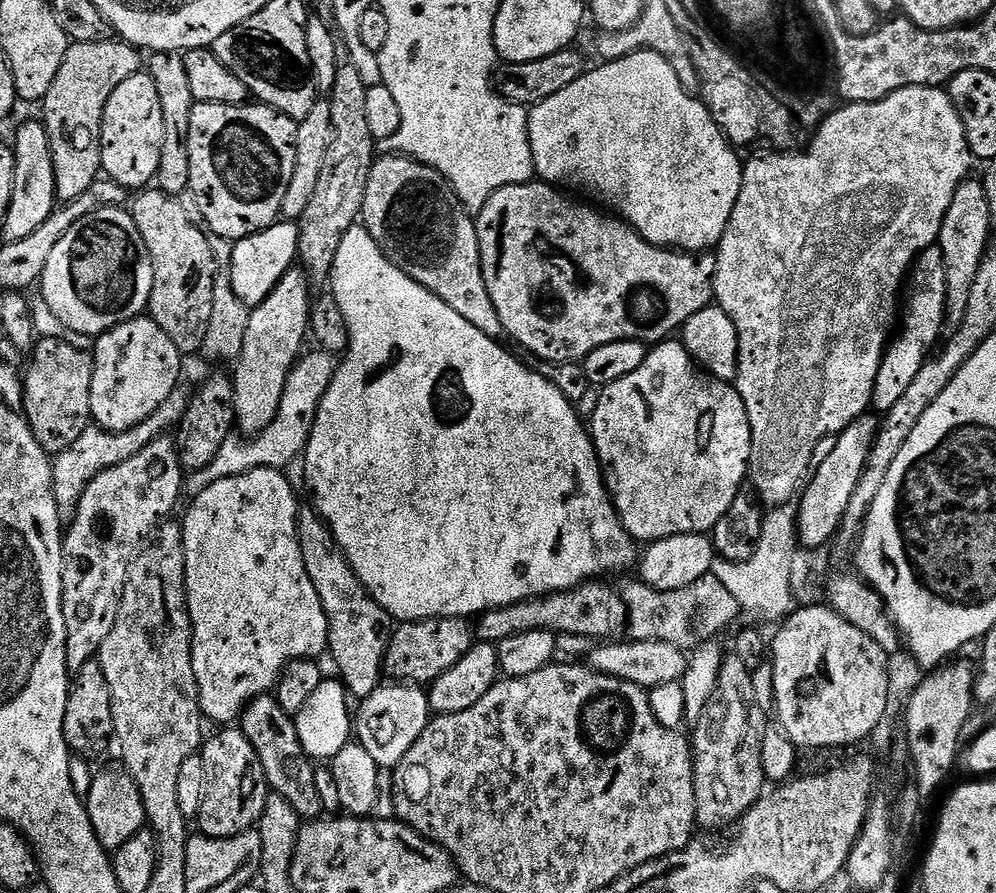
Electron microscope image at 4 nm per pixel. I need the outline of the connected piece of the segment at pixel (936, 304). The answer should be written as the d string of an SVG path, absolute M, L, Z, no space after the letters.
M938 246L930 247L917 256L906 280L906 296L907 292L908 301L905 304L903 301L902 304L902 323L899 325L898 335L889 343L888 350L884 353L884 361L878 370L872 395L871 407L877 408L875 411L880 414L889 412L894 402L898 402L902 394L906 394L910 382L914 382L918 375L918 370L922 370L924 363L933 355L932 347L941 343L940 335L946 332L946 282L942 250Z

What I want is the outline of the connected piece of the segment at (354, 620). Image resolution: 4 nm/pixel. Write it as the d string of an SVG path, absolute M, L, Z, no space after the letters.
M301 507L296 525L302 562L306 562L306 574L310 574L310 582L314 582L314 590L318 590L318 598L326 614L327 655L332 656L336 663L336 668L340 671L338 679L347 688L349 697L357 701L364 700L374 694L374 690L382 687L386 676L384 659L392 641L394 621L386 609L364 589L328 528L328 523L320 517L315 507Z

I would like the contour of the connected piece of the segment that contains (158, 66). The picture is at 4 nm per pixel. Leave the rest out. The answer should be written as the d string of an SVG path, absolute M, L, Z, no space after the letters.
M153 52L147 57L146 71L158 90L162 102L162 159L158 161L155 187L168 196L183 197L190 189L190 114L194 103L190 94L190 77L186 75L186 62L178 52Z

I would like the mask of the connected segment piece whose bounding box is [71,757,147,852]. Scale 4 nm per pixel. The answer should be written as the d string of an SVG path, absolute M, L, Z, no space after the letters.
M75 757L71 762L71 782L79 796L86 796L86 807L95 834L105 849L115 852L147 823L145 806L138 794L137 784L127 772L118 769L100 773L92 782L91 765L84 757Z

